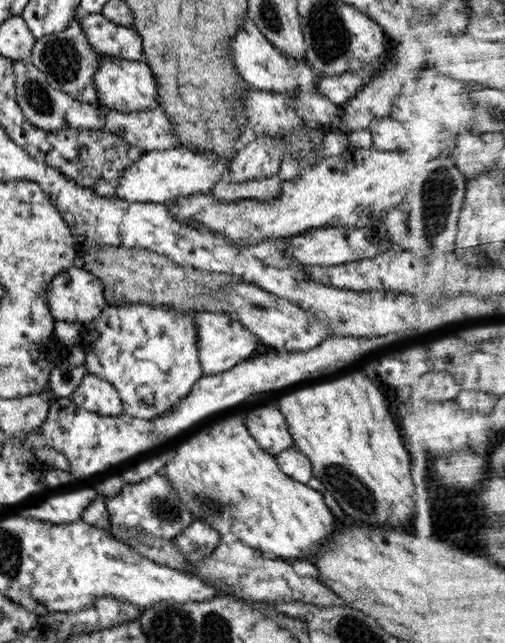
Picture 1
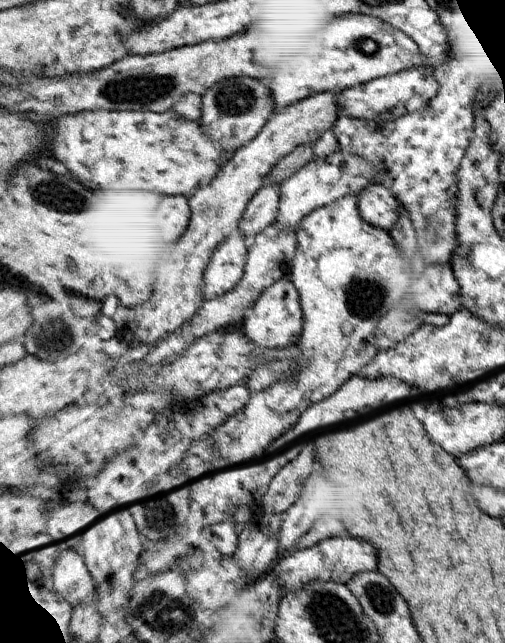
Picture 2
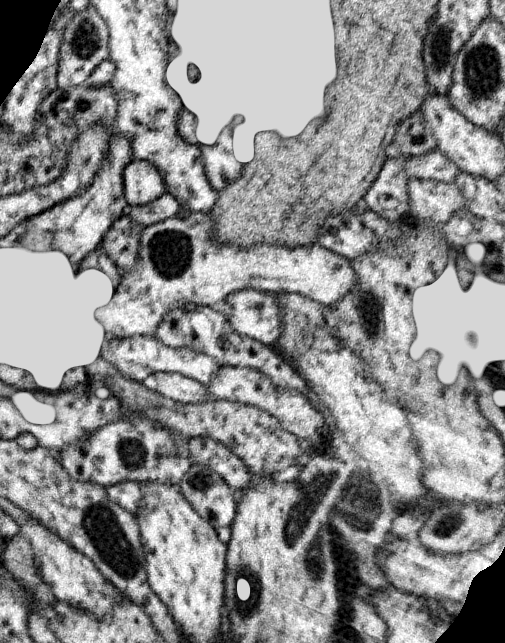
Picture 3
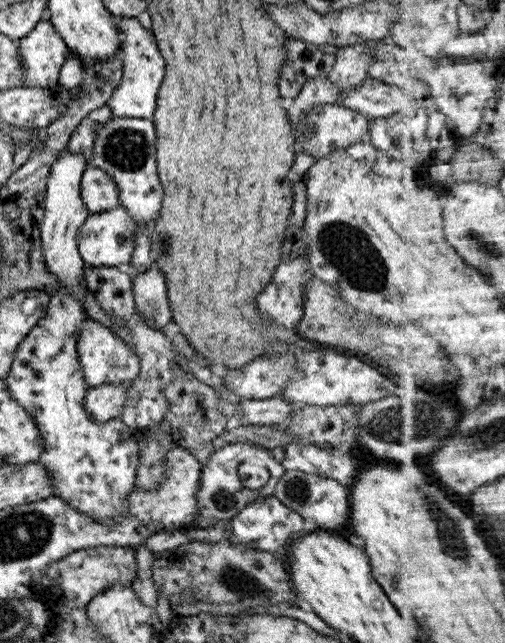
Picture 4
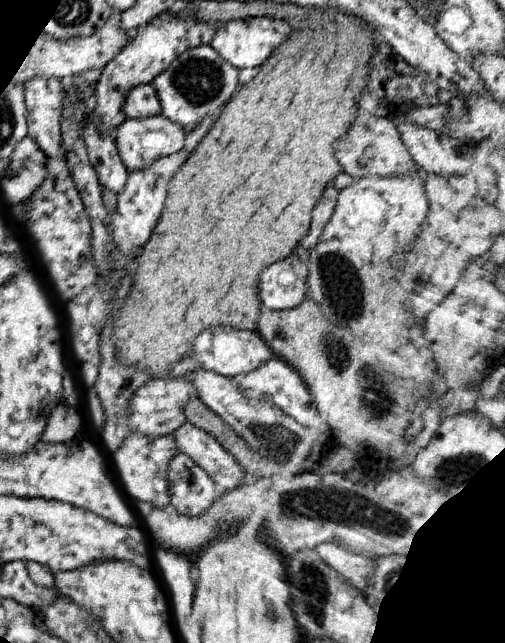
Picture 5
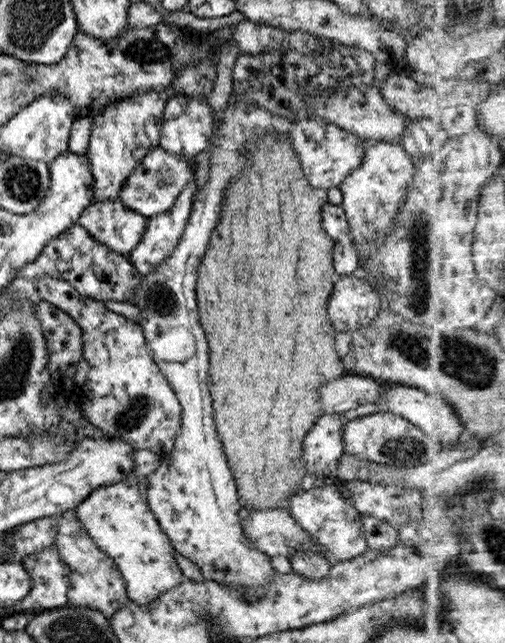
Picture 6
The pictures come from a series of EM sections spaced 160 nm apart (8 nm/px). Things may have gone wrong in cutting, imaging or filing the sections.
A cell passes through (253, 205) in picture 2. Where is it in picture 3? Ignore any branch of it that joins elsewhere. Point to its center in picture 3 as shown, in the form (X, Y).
(172, 386)

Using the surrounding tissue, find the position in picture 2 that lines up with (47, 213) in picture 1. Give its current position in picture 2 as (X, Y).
(504, 340)

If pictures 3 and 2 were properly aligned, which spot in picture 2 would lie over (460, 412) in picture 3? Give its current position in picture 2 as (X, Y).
(75, 467)

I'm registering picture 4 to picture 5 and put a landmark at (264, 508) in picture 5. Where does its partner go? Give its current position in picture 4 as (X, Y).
(407, 483)

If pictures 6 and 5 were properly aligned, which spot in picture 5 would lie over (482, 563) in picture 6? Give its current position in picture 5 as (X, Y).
(279, 576)

